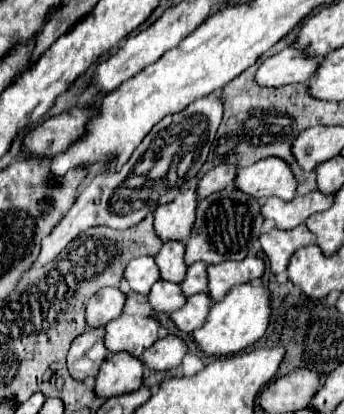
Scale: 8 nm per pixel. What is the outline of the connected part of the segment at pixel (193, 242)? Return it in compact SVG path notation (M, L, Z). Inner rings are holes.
M228 186L222 192L214 192L212 196L198 202L196 222L190 238L184 242L186 266L194 262L204 264L220 264L224 260L244 260L256 246L260 228L264 220L260 216L260 204L252 196Z

